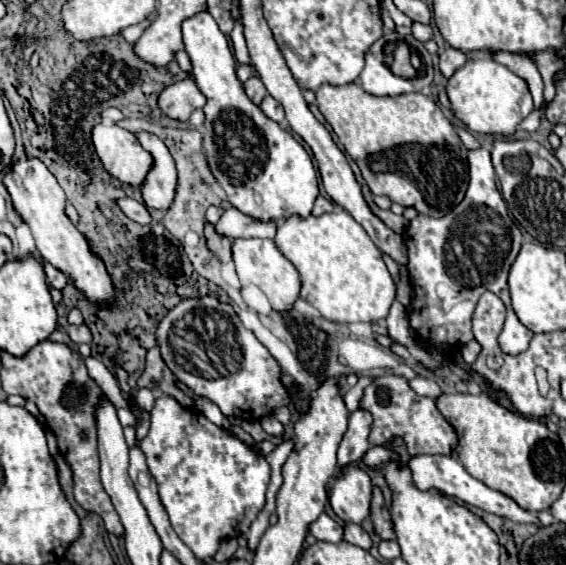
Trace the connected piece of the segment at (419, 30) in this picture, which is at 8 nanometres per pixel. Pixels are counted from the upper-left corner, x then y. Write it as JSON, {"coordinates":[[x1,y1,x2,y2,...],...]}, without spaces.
{"coordinates":[[414,22,414,24,412,24,412,34,414,34,416,40,426,42,426,40,432,38,432,28,426,26,426,24,418,24,418,22]]}

